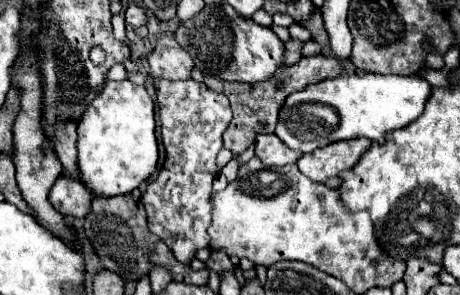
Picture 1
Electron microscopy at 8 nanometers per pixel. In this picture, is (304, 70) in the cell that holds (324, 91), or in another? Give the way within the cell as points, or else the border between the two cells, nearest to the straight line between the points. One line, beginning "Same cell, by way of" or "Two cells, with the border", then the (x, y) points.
Two cells, with the border (275, 133), (280, 110), (290, 94), (304, 90), (309, 85), (323, 82), (328, 78), (337, 78), (341, 75)

